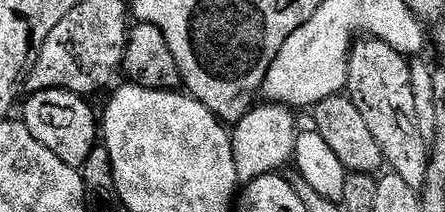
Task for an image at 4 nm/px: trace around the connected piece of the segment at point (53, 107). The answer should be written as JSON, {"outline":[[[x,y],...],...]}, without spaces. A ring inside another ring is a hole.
{"outline":[[[49,88],[33,93],[29,98],[31,100],[27,102],[21,119],[32,138],[48,146],[48,150],[52,150],[52,154],[56,154],[60,162],[80,170],[84,162],[88,162],[88,154],[92,154],[100,140],[100,120],[96,112],[94,116],[93,110],[90,109],[91,101],[64,88]]]}

